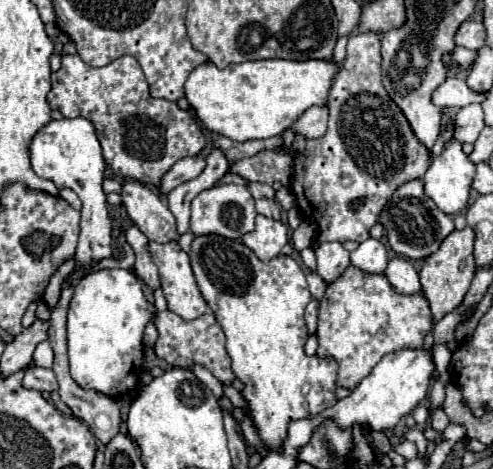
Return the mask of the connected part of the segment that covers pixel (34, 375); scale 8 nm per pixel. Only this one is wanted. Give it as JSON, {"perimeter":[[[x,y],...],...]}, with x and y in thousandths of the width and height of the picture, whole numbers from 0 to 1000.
{"perimeter":[[[69,783],[69,787],[57,787],[53,800],[49,800],[49,825],[57,829],[73,829],[73,834],[93,834],[93,838],[105,838],[118,829],[118,812],[114,812],[114,800],[105,787],[85,787],[85,783]]]}

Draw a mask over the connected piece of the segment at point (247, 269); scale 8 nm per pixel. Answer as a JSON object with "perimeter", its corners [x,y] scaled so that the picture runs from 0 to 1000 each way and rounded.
{"perimeter":[[[398,501],[389,514],[385,557],[406,625],[458,710],[458,748],[471,765],[471,791],[495,817],[491,842],[503,855],[503,881],[523,928],[544,957],[568,957],[588,898],[641,885],[682,859],[682,770],[621,761],[617,753],[617,731],[625,723],[617,659],[633,642],[621,586],[592,548],[564,544],[552,557],[527,557],[487,510],[471,514],[446,501]]]}

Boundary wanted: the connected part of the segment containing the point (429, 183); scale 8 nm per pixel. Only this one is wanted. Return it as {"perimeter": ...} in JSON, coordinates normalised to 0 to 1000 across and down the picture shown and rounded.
{"perimeter":[[[913,296],[901,309],[901,322],[876,339],[864,373],[860,373],[860,412],[888,437],[905,458],[929,458],[953,424],[953,394],[966,369],[966,352],[937,322],[937,305],[929,296]]]}

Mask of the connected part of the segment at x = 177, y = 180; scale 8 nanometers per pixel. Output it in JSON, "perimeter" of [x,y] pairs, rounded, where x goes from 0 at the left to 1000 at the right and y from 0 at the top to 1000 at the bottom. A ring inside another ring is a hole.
{"perimeter":[[[398,330],[398,335],[373,335],[369,343],[361,343],[333,377],[325,390],[325,407],[337,416],[345,412],[353,399],[369,394],[373,386],[385,386],[394,377],[402,377],[410,369],[410,360],[418,356],[418,339]]]}

